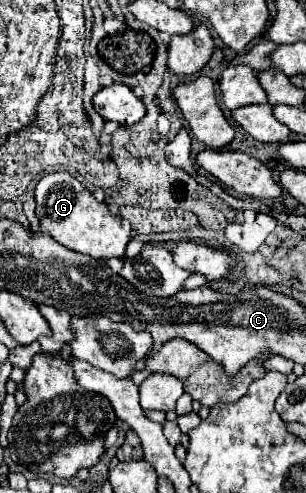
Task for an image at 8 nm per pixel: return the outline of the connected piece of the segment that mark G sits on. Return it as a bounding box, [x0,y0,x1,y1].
[35,172,131,260]

